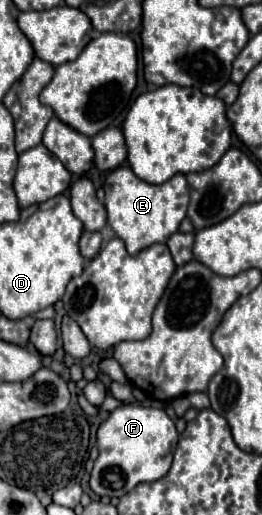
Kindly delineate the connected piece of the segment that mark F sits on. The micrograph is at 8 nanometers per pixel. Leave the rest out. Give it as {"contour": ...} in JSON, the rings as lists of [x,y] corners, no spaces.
{"contour":[[[121,405],[107,421],[101,423],[97,431],[99,457],[93,465],[89,485],[97,495],[123,497],[135,485],[161,479],[173,461],[179,435],[175,423],[163,409],[143,407],[143,405]]]}

